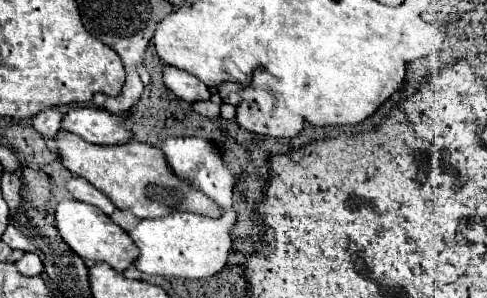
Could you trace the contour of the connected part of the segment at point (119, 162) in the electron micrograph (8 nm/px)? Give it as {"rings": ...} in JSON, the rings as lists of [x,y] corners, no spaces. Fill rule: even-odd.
{"rings":[[[64,129],[56,133],[54,143],[62,165],[68,171],[90,181],[96,189],[106,193],[118,209],[128,209],[138,219],[156,219],[172,211],[192,211],[206,217],[220,217],[220,209],[216,207],[216,203],[208,201],[208,197],[204,197],[200,191],[190,189],[190,185],[184,185],[168,169],[166,157],[158,147],[138,141],[130,141],[124,145],[94,145]]]}

